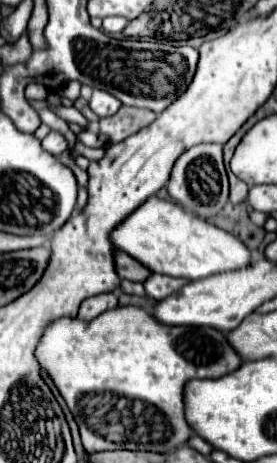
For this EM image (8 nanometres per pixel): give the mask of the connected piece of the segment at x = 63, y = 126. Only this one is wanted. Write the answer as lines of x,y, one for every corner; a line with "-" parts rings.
46,109
40,111
38,115
40,115
42,123
46,123
50,129
54,129
54,131
58,131
58,133
64,133
64,137
70,141
70,147
74,147
74,139
76,139
76,135
70,131
65,120
57,116
53,111
46,111

